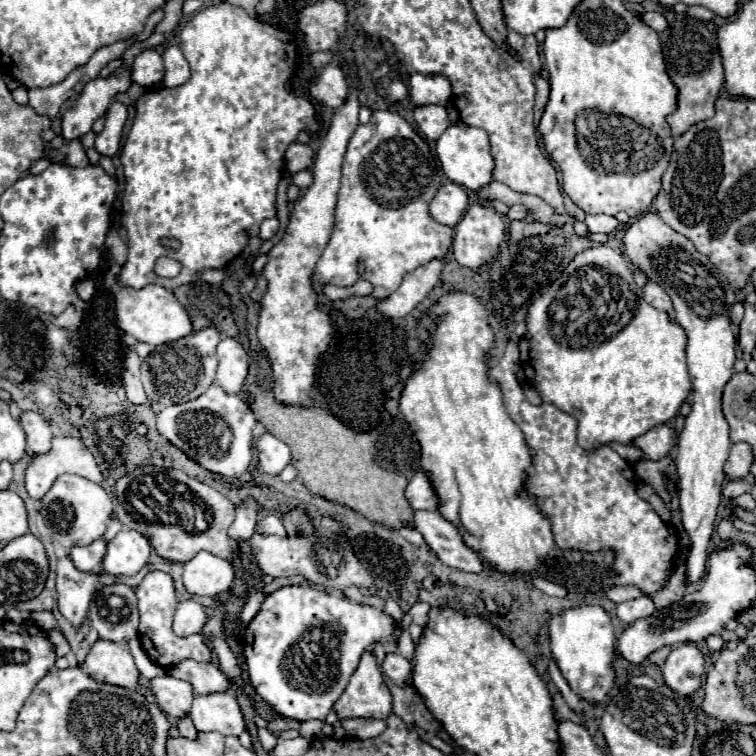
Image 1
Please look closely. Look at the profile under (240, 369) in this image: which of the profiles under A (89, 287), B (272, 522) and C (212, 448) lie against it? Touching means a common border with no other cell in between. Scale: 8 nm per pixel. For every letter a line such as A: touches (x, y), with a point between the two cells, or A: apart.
A: apart
B: apart
C: touches (224, 390)

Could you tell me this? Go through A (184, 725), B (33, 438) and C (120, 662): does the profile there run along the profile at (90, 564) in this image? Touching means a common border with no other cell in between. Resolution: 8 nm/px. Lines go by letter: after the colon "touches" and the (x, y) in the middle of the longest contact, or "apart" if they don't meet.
A: apart
B: apart
C: apart

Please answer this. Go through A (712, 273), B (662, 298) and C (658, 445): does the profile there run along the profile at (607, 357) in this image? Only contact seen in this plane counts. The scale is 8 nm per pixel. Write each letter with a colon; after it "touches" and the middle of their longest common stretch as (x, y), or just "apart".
A: touches (684, 354)
B: touches (656, 308)
C: touches (649, 429)

